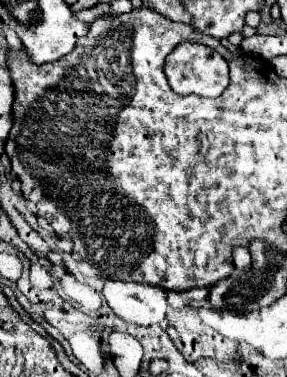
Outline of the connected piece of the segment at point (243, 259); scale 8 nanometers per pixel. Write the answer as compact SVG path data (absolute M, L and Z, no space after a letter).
M236 247L234 249L234 265L236 265L236 269L240 269L240 271L246 271L248 267L250 267L250 251L246 249L246 247Z

